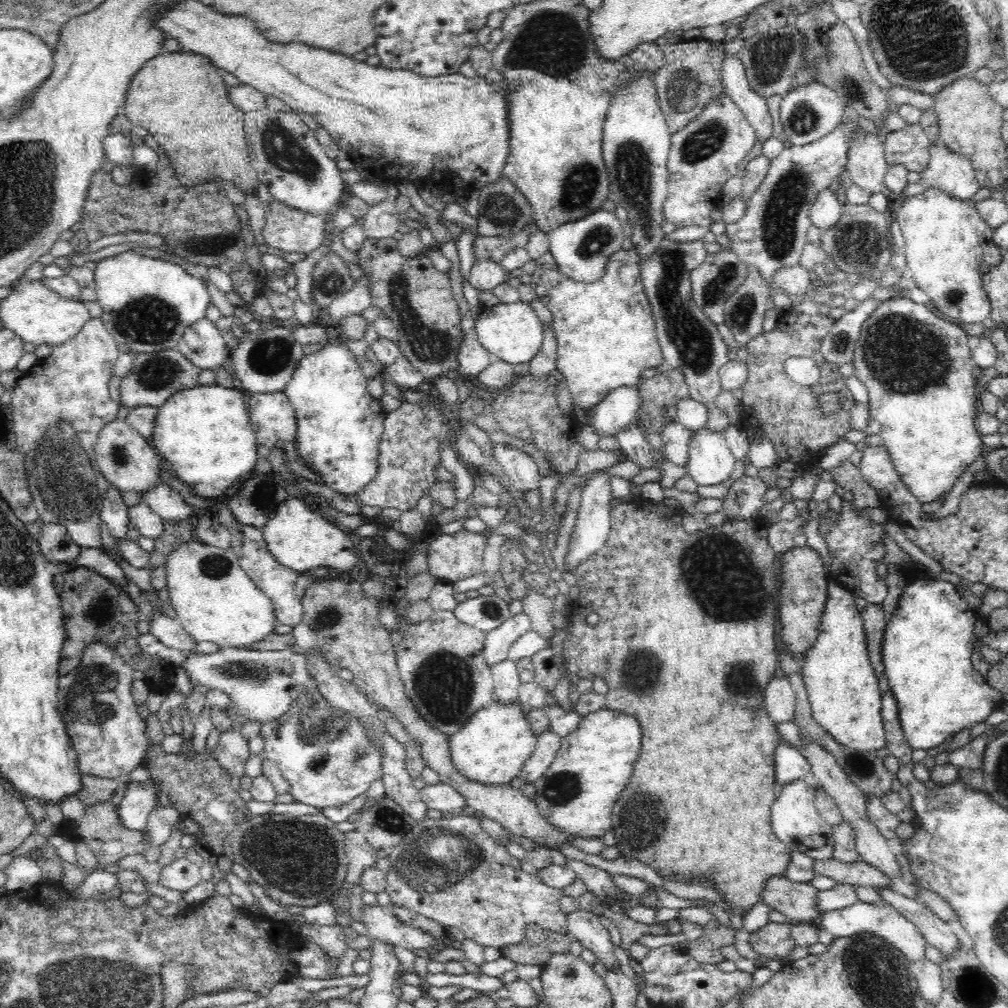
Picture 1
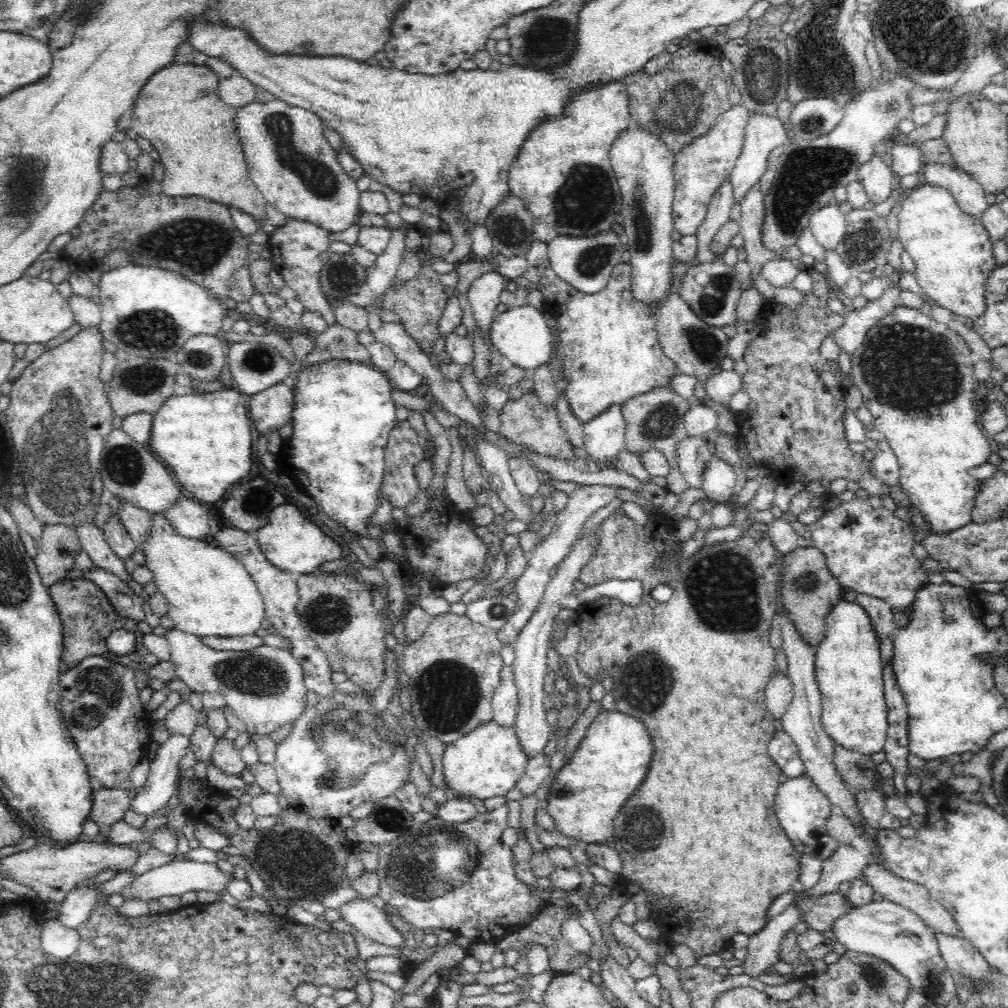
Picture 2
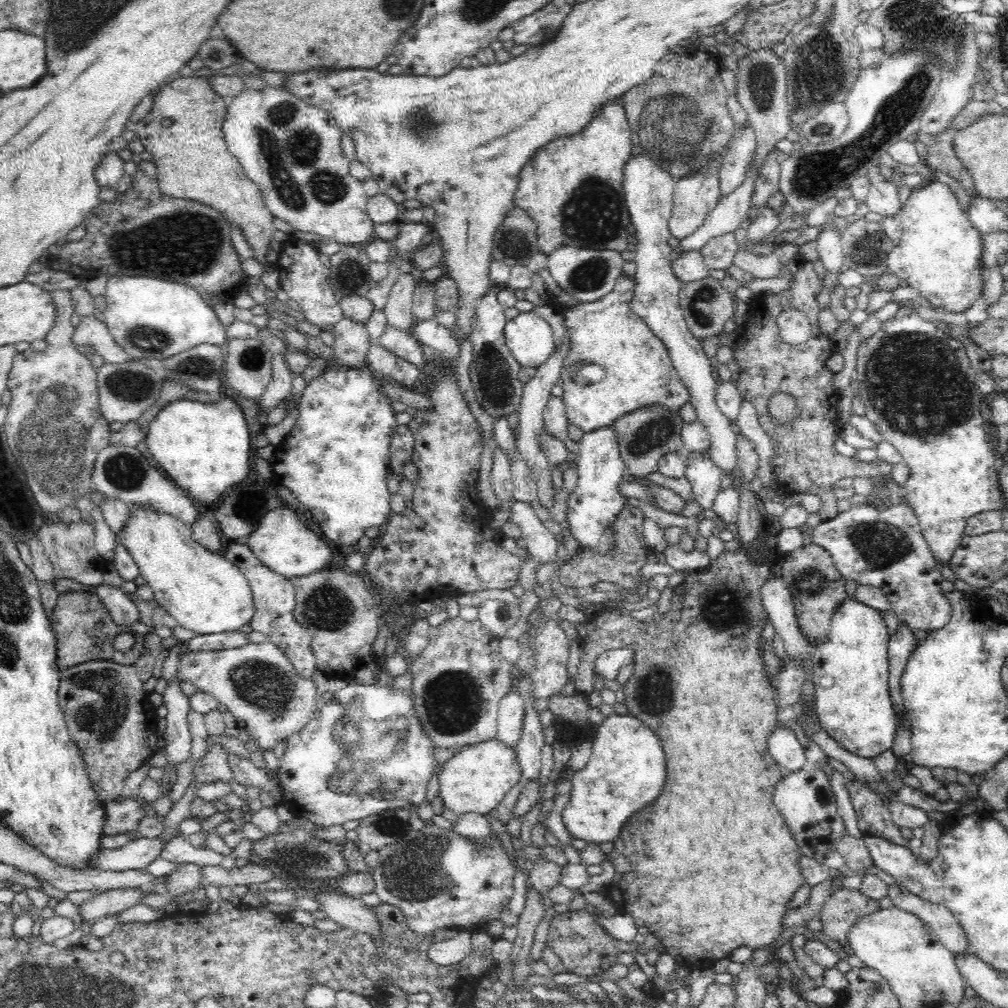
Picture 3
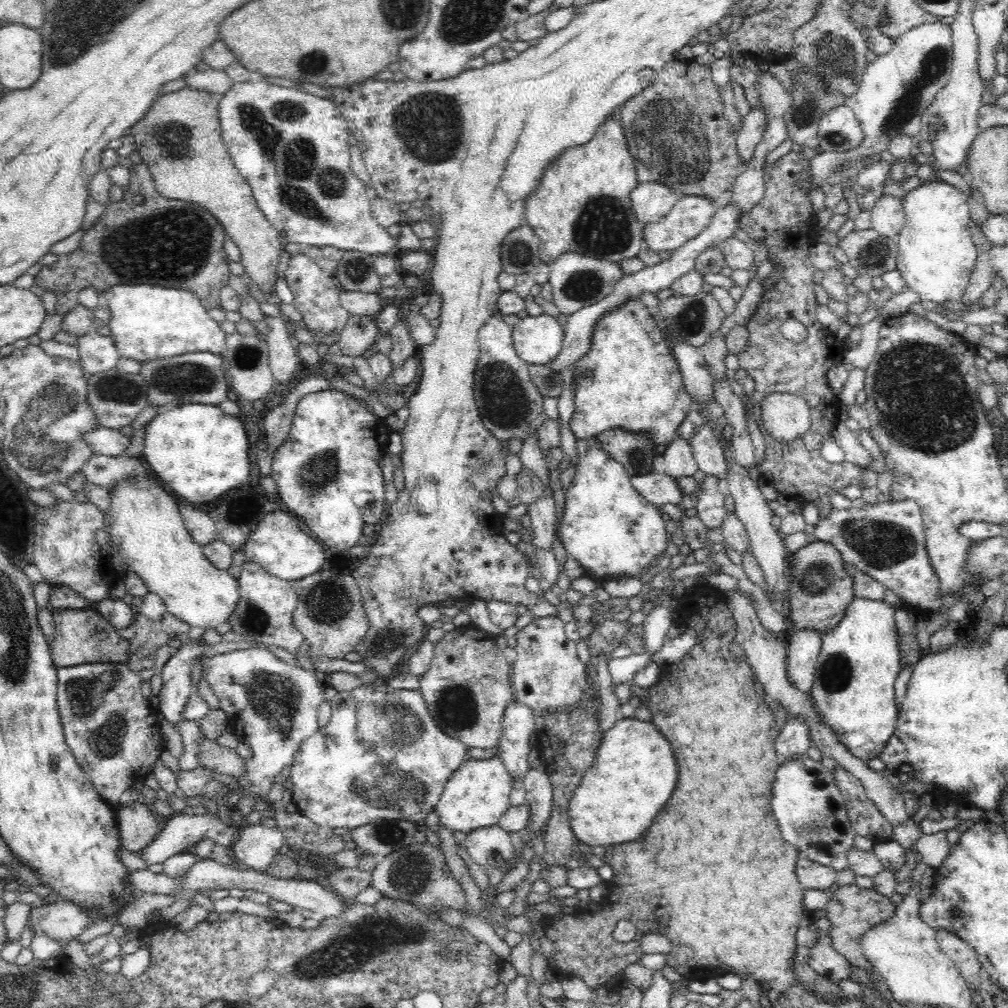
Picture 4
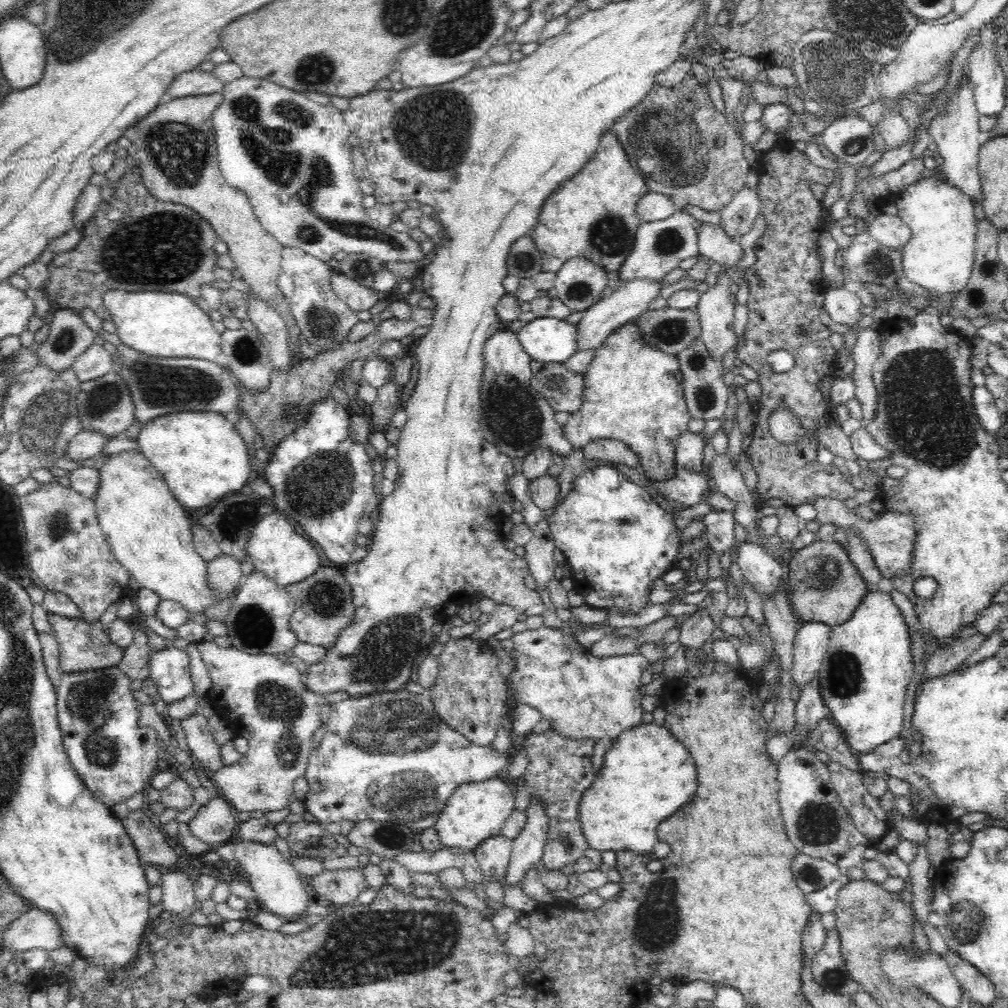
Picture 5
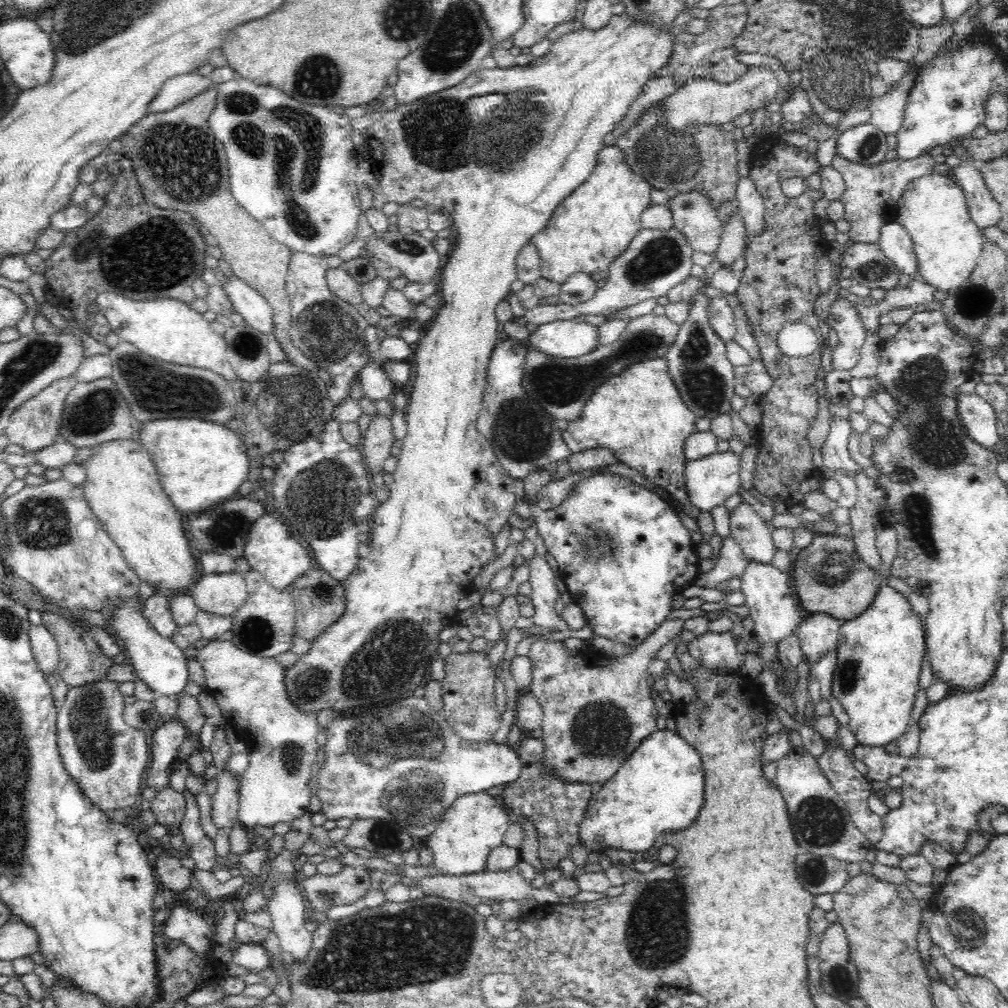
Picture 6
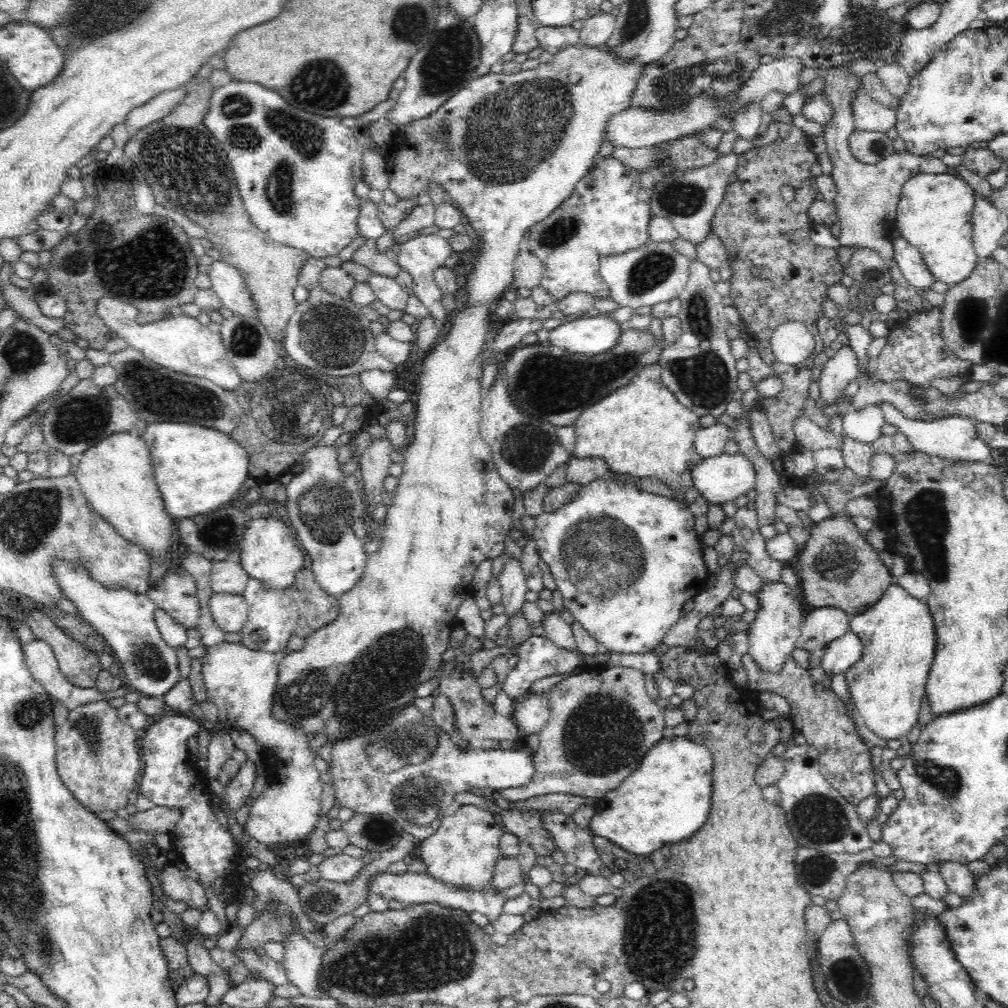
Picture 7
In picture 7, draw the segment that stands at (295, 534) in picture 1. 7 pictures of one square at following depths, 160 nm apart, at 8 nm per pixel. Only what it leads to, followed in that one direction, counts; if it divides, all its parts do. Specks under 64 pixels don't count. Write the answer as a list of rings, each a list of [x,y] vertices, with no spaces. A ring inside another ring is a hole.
[[[274,516],[255,518],[247,523],[246,532],[240,540],[241,566],[255,580],[276,590],[286,590],[294,585],[296,574],[304,569],[302,548],[296,545],[295,530]]]

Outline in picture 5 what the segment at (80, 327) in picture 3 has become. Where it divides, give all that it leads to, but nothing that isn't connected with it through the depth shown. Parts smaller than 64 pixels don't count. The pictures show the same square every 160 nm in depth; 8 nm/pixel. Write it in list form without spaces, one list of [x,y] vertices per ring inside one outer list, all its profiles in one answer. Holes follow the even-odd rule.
[[[92,343],[72,368],[80,382],[86,382],[113,370],[113,357],[104,345]]]

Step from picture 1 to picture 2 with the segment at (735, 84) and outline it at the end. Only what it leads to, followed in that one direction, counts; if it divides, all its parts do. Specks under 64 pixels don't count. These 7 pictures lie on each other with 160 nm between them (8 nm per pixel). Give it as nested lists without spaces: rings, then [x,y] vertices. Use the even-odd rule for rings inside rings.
[[[749,112],[750,120],[745,132],[745,142],[737,164],[732,169],[729,180],[733,186],[734,201],[738,203],[746,196],[746,193],[753,188],[754,184],[758,183],[760,176],[765,171],[767,159],[772,150],[782,145],[792,144],[793,139],[790,133],[787,132],[785,124],[781,123],[779,118],[773,118],[768,114],[755,114]]]

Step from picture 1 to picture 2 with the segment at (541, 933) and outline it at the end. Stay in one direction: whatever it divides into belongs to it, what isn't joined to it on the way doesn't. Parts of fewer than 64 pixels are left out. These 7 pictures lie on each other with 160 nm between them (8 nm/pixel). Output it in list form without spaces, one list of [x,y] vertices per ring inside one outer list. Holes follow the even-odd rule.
[[[548,904],[542,908],[525,927],[521,926],[519,930],[507,935],[497,946],[502,950],[514,948],[514,950],[519,951],[525,948],[528,952],[532,944],[540,944],[540,946],[544,946],[548,952],[550,972],[567,973],[577,971],[580,966],[586,965],[587,958],[584,957],[582,953],[578,953],[578,951],[570,947],[566,939],[562,937],[562,933],[560,933],[562,922],[564,922],[568,914],[569,911],[566,908],[559,907],[555,904]]]

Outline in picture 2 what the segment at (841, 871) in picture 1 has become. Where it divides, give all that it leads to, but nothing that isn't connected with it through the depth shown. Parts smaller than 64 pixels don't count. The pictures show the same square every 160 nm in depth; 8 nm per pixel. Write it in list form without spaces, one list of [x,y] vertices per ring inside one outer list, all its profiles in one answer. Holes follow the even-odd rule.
[[[873,863],[866,866],[860,877],[866,884],[869,884],[878,895],[882,894],[884,898],[916,913],[932,931],[936,933],[942,932],[946,935],[961,936],[961,930],[958,928],[954,917],[938,900],[932,898],[932,895],[924,886],[892,874],[892,872],[884,869],[880,863]]]

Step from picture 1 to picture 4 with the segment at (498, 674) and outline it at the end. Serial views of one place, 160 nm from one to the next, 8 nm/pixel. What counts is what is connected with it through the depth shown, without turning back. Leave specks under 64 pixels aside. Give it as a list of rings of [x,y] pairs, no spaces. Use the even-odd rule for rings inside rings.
[[[516,701],[508,704],[503,713],[501,722],[502,732],[499,738],[499,745],[496,746],[496,754],[504,763],[510,775],[512,775],[513,788],[510,792],[510,807],[517,807],[526,803],[527,790],[524,779],[530,762],[529,739],[535,732],[534,713],[528,706]]]

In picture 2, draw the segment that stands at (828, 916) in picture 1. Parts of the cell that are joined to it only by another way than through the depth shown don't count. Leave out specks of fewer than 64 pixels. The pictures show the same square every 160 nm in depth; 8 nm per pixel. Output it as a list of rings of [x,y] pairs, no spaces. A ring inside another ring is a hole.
[[[884,898],[880,902],[872,901],[864,906],[850,909],[844,916],[834,921],[832,930],[836,940],[846,946],[847,949],[872,955],[888,963],[888,965],[892,965],[896,971],[910,981],[910,992],[916,989],[924,989],[924,993],[928,997],[936,997],[938,986],[942,984],[942,971],[948,968],[939,951],[936,933],[916,913]]]

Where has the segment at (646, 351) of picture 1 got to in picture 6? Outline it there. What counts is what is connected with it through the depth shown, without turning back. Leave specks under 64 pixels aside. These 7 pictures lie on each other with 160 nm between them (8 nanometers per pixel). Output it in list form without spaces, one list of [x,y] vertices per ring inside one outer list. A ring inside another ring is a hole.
[[[664,357],[652,358],[652,360],[642,360],[634,366],[624,369],[623,373],[604,379],[583,406],[580,416],[576,420],[570,421],[563,430],[563,437],[572,453],[598,447],[606,447],[612,450],[616,455],[617,462],[638,470],[646,476],[649,483],[669,493],[672,498],[669,503],[672,507],[675,508],[676,504],[679,504],[688,516],[697,518],[700,510],[688,498],[684,476],[687,461],[684,454],[684,445],[687,438],[696,432],[695,420],[697,416],[682,400],[680,391],[674,385],[668,369],[668,362]]]

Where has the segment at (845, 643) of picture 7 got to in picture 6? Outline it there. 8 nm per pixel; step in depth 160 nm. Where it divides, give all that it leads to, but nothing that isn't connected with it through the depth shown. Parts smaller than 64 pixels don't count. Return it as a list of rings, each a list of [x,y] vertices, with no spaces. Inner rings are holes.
[[[837,646],[811,664],[808,694],[812,703],[826,701],[831,696],[832,679],[837,665]]]

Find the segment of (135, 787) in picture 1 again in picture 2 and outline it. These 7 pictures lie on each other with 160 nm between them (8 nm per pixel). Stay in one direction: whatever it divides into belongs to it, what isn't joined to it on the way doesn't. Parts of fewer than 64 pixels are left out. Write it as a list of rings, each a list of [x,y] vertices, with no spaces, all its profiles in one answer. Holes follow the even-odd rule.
[[[171,734],[150,761],[148,780],[131,797],[130,808],[149,817],[166,806],[177,790],[178,763],[186,754],[191,737]]]

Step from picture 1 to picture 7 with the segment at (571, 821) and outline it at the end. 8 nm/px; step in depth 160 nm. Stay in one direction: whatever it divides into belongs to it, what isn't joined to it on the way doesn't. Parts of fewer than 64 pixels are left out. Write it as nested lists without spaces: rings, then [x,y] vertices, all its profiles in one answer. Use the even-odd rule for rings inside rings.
[[[662,737],[615,789],[608,791],[598,802],[589,822],[592,835],[607,839],[614,845],[638,856],[652,854],[669,844],[684,842],[706,822],[712,802],[713,756],[707,746],[683,737]]]

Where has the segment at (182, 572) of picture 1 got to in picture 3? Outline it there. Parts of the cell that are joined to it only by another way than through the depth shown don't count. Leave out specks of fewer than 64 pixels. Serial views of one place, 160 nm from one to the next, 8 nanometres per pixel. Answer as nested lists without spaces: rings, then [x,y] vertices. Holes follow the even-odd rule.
[[[130,504],[130,518],[117,539],[139,567],[139,573],[153,591],[155,601],[176,620],[178,625],[196,635],[239,631],[256,613],[253,593],[245,575],[220,554],[206,549],[191,536],[189,526],[179,518],[152,510],[149,506]]]

